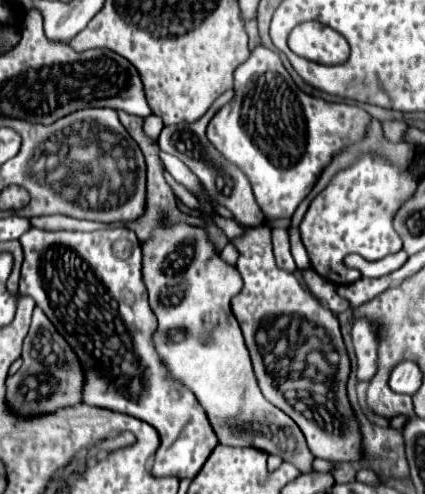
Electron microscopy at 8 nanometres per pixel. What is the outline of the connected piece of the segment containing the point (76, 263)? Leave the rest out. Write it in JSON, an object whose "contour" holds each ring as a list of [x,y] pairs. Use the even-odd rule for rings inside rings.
{"contour":[[[31,226],[19,242],[25,252],[19,296],[31,296],[79,356],[85,370],[83,402],[89,406],[99,406],[135,416],[151,424],[159,432],[161,446],[155,454],[155,462],[151,468],[155,476],[195,478],[213,448],[217,446],[217,436],[213,434],[207,416],[195,396],[187,388],[177,388],[177,382],[165,376],[165,368],[157,358],[157,352],[151,342],[151,334],[157,326],[157,320],[145,296],[145,284],[141,276],[143,256],[135,232],[127,228],[97,232],[53,232]]]}

